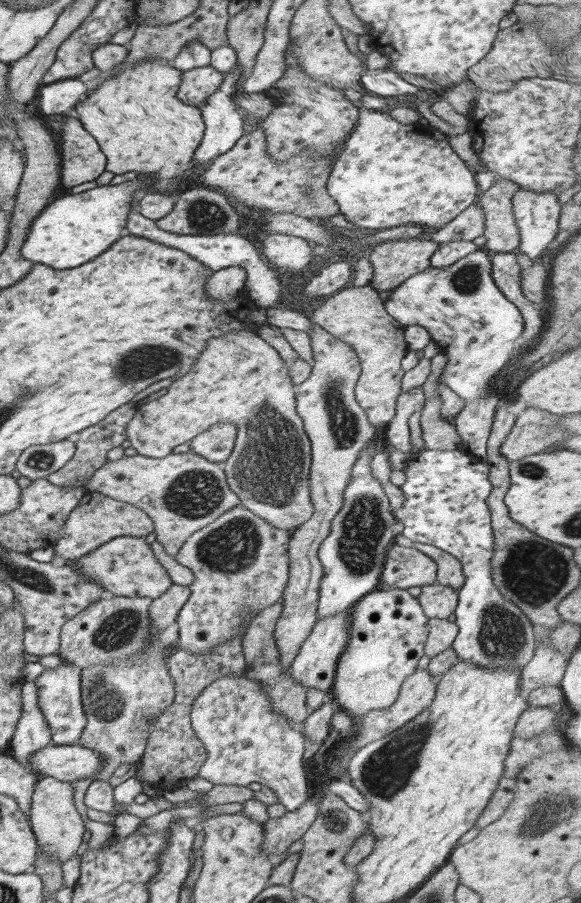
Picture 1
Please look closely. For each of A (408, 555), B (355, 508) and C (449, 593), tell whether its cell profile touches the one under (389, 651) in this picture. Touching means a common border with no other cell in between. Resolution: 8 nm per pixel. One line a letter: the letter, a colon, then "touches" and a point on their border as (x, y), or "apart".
A: touches (397, 588)
B: touches (361, 596)
C: touches (421, 608)

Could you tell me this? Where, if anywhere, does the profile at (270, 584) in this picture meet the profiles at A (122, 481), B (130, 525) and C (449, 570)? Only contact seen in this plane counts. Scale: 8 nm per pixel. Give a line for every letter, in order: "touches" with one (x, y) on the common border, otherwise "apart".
A: touches (203, 527)
B: apart
C: apart

